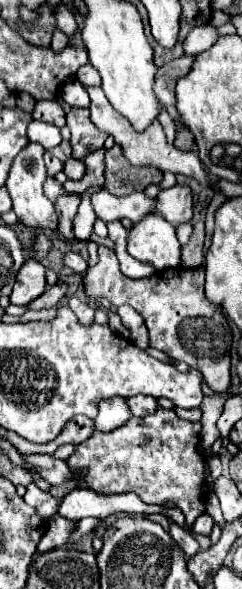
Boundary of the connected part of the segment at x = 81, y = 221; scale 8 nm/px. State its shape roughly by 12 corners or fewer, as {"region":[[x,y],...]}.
{"region":[[87,190],[75,216],[75,238],[89,240],[95,212]]}

